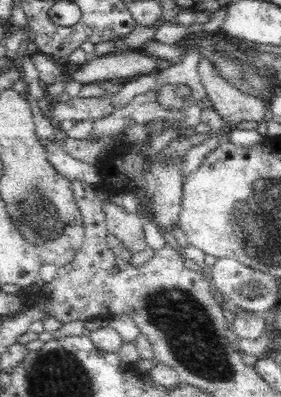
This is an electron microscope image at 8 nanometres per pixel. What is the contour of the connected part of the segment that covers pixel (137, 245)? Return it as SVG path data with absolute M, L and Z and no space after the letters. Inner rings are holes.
M110 200L102 203L102 206L108 233L113 233L133 253L147 249L148 244L143 231L145 219L138 213L127 212Z

